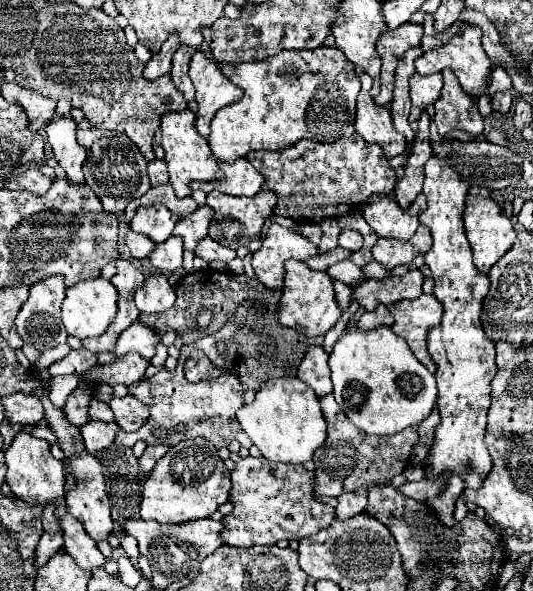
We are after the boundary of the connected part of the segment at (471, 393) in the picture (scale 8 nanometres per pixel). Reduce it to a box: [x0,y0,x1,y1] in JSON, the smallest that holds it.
[419,155,497,527]

